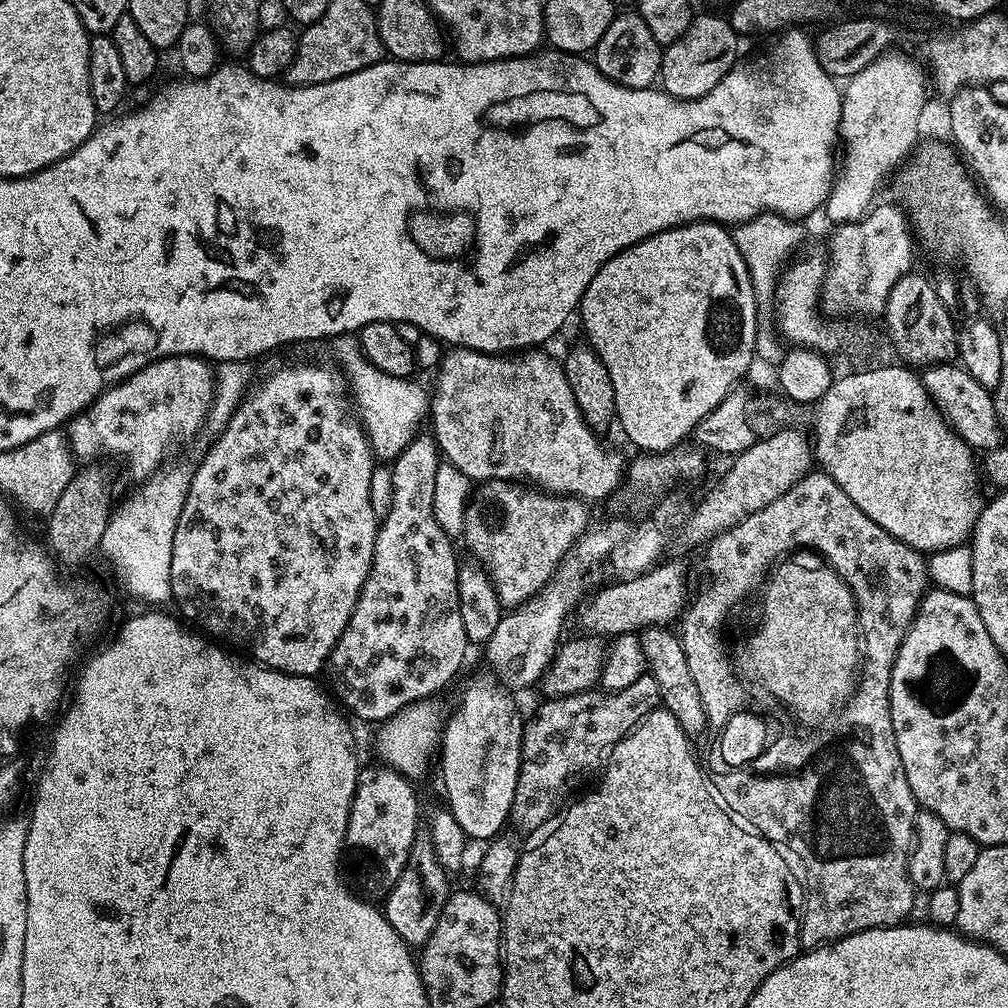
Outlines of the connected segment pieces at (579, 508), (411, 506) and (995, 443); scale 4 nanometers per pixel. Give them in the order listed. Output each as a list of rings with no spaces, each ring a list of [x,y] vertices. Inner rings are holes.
[[[511,480],[484,482],[473,491],[468,507],[464,509],[462,540],[472,547],[471,553],[487,568],[488,575],[496,584],[500,603],[505,609],[511,610],[535,596],[556,573],[556,567],[564,555],[589,531],[588,508],[585,501],[570,496],[554,496]]]
[[[421,430],[417,432],[414,439],[410,441],[409,444],[407,444],[405,448],[401,450],[400,453],[398,453],[398,455],[396,455],[396,459],[393,461],[393,464],[391,465],[391,468],[393,467],[392,482],[390,482],[390,489],[392,494],[392,506],[390,508],[388,515],[383,517],[382,523],[376,529],[376,546],[374,548],[374,558],[372,559],[371,574],[369,574],[367,581],[364,584],[363,591],[360,592],[360,598],[356,603],[356,609],[354,610],[354,614],[352,615],[350,622],[346,626],[346,630],[342,634],[342,638],[338,640],[338,642],[334,646],[334,650],[332,651],[331,656],[328,657],[328,663],[326,665],[326,668],[329,673],[332,671],[333,689],[331,688],[331,691],[334,693],[335,699],[339,701],[339,703],[343,705],[343,707],[347,709],[347,711],[351,713],[353,717],[355,717],[354,715],[356,715],[357,718],[360,720],[376,720],[375,722],[383,722],[385,720],[390,719],[390,717],[392,717],[394,713],[401,712],[403,708],[410,708],[419,705],[421,702],[424,702],[424,701],[419,702],[419,700],[424,700],[427,698],[427,696],[432,696],[435,694],[435,692],[442,691],[443,688],[446,687],[447,684],[450,683],[451,680],[455,678],[456,671],[458,671],[459,668],[462,667],[464,664],[464,655],[466,655],[467,652],[470,651],[470,645],[468,639],[466,638],[466,630],[462,626],[462,610],[458,606],[458,570],[460,569],[460,564],[458,563],[458,559],[456,560],[455,550],[452,549],[452,544],[454,544],[454,540],[453,537],[449,536],[447,532],[444,532],[442,530],[442,526],[440,525],[440,523],[438,522],[438,518],[436,517],[436,483],[438,482],[438,470],[440,469],[441,463],[442,463],[442,457],[440,455],[440,447],[436,445],[435,436],[433,436],[431,431],[428,430]]]
[[[952,362],[925,367],[922,372],[922,383],[928,391],[929,399],[936,404],[937,411],[947,421],[948,427],[957,436],[961,436],[969,448],[991,450],[1000,447],[1002,429],[996,417],[996,404],[992,400],[992,392],[974,382],[974,378],[970,378],[965,368]]]

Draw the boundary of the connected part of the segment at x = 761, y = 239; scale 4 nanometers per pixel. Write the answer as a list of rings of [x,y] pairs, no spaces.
[[[769,210],[760,213],[750,220],[745,220],[733,229],[735,245],[746,262],[747,272],[750,274],[751,284],[754,286],[756,300],[756,334],[755,357],[775,366],[779,364],[784,348],[778,344],[779,339],[774,327],[773,308],[776,295],[776,282],[785,262],[791,257],[790,252],[803,240],[806,234],[805,224],[800,220],[793,220],[780,213]]]

